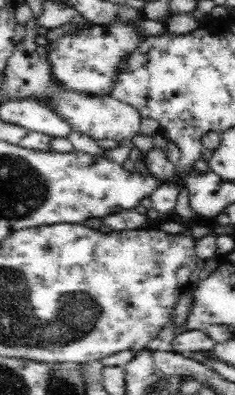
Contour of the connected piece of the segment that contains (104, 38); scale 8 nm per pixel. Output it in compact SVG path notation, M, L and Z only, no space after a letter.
M112 23L112 25L90 25L79 27L77 34L68 33L54 43L47 44L46 56L52 64L54 78L64 88L88 92L95 96L107 95L113 82L117 63L139 42L142 37L133 26Z

